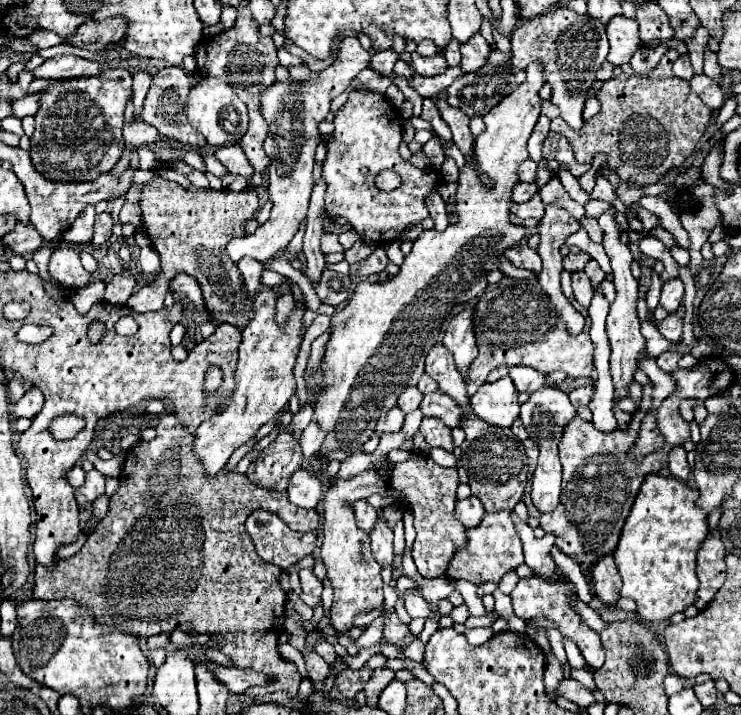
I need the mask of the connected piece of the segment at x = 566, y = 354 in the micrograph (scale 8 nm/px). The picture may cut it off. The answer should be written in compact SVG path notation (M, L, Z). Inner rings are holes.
M504 277L504 283L496 285L494 289L486 291L478 305L476 305L476 339L480 353L475 361L470 365L466 381L468 397L472 397L479 387L481 387L492 369L506 365L528 365L540 373L552 373L552 371L562 371L568 377L590 377L594 369L594 343L590 341L588 331L582 331L580 335L570 335L564 321L558 317L556 309L552 307L550 299L542 291L536 279L510 279Z

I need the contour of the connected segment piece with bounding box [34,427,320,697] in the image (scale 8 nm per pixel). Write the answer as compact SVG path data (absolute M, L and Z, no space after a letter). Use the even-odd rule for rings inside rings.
M156 427L152 441L136 443L126 453L126 463L118 477L118 491L110 497L108 517L94 527L78 555L60 559L52 571L36 565L34 599L72 599L90 609L96 621L136 637L152 637L190 625L198 635L212 635L212 639L220 643L220 651L234 661L234 667L264 671L274 677L266 687L250 687L244 693L246 697L272 691L284 691L292 697L298 693L302 675L296 665L282 659L276 649L278 637L284 631L286 593L278 583L282 569L258 557L250 535L246 535L244 521L248 513L264 509L286 519L290 529L314 531L320 527L320 515L316 509L292 505L284 491L256 487L250 479L232 479L232 483L226 483L226 479L208 477L198 457L194 457L192 445L194 433L174 431L174 427Z

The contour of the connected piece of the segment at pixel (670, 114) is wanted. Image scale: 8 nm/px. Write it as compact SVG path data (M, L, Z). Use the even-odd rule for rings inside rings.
M670 49L648 77L614 77L604 81L596 93L600 111L584 123L582 129L574 131L568 125L564 127L560 117L552 121L552 131L568 139L578 163L590 165L596 153L606 155L606 167L620 177L616 195L626 207L626 219L632 231L642 231L636 211L644 197L640 187L658 183L668 171L680 167L686 157L690 157L712 119L712 111L690 89L690 83L672 73L672 61L676 59L678 51Z

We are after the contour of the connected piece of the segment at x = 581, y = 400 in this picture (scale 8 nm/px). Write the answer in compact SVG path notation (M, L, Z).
M592 385L578 387L578 389L574 389L574 391L570 393L570 401L572 401L574 407L578 407L578 405L588 405L590 399L592 399L592 395L594 395L594 387L592 387Z

